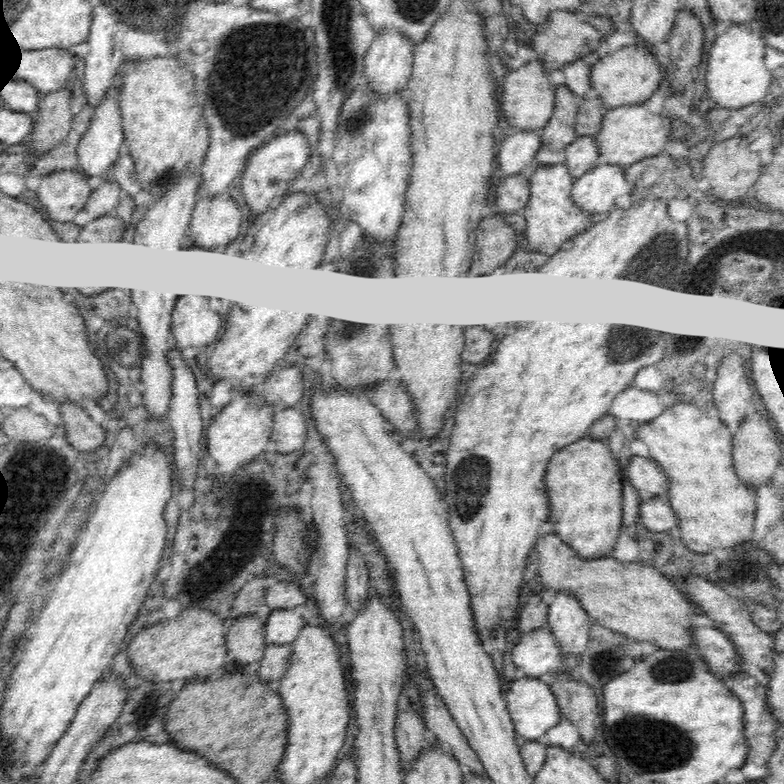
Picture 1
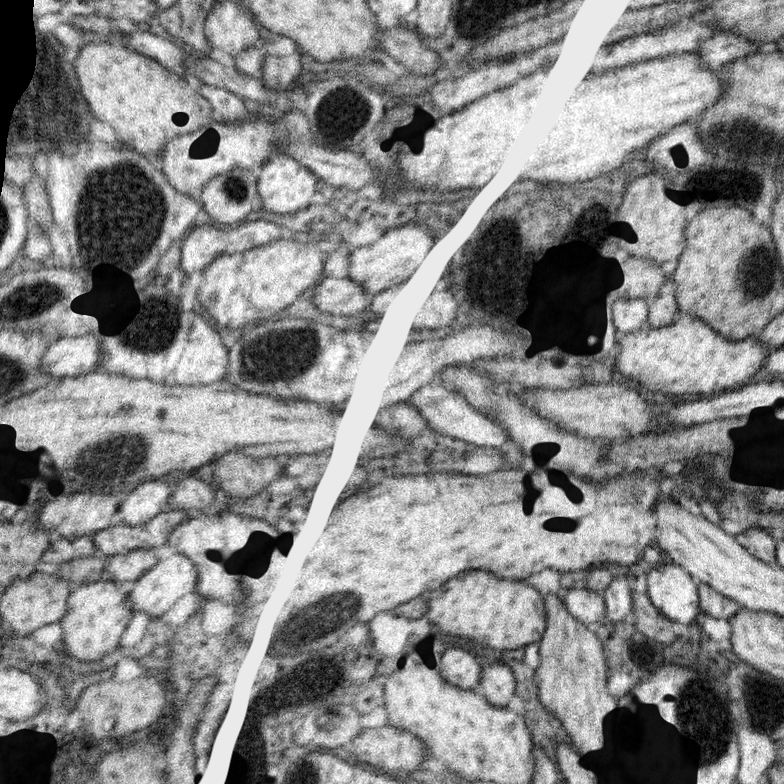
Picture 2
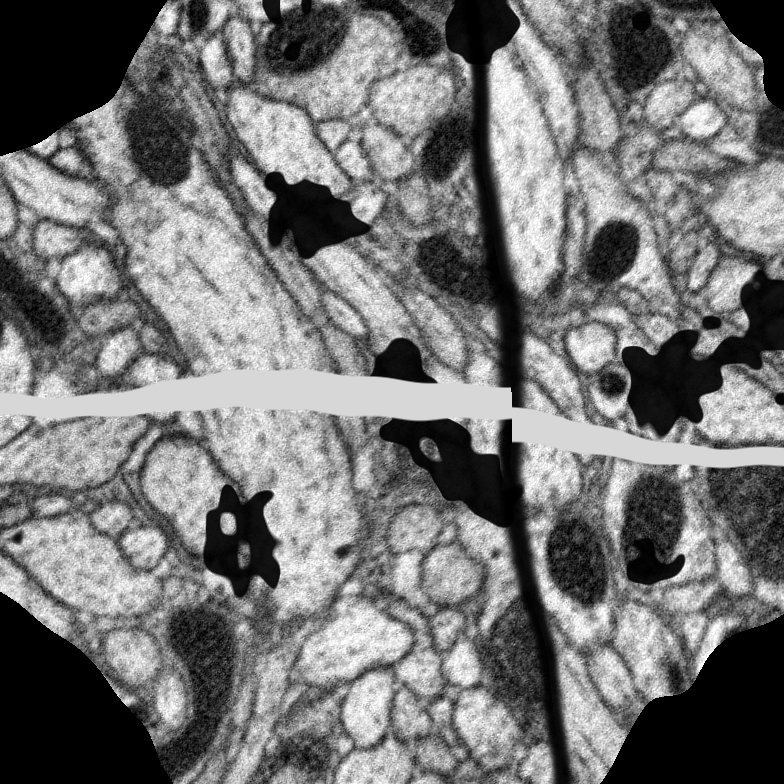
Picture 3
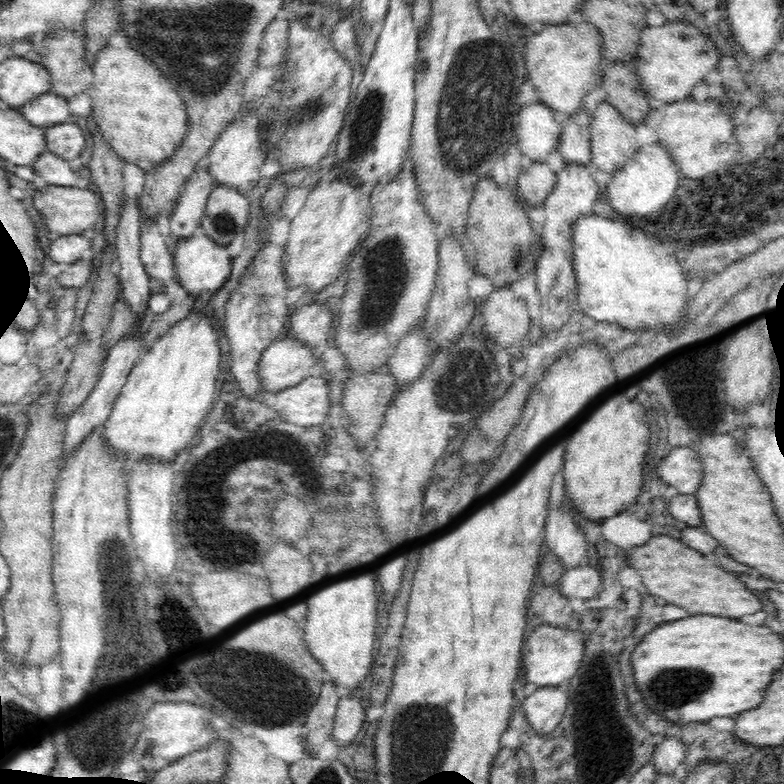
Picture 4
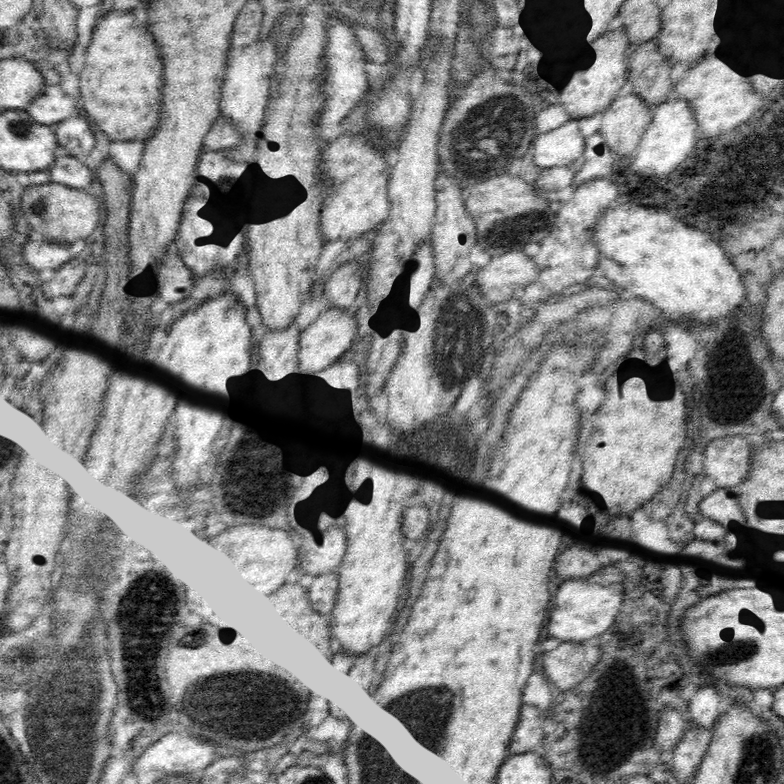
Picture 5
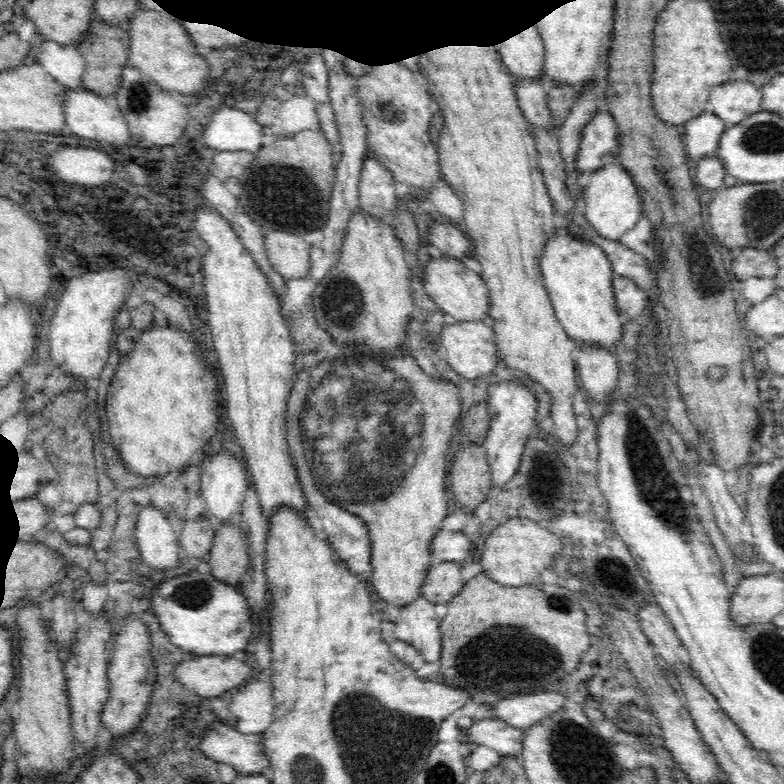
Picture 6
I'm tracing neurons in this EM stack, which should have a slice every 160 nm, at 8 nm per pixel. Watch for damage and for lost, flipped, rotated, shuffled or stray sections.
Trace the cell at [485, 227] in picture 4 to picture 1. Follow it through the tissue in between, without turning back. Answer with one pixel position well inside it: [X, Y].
[495, 244]

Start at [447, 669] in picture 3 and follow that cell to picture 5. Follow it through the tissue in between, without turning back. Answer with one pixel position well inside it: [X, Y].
[557, 149]

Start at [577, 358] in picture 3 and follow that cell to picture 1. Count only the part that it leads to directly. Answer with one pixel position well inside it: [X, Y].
[193, 324]

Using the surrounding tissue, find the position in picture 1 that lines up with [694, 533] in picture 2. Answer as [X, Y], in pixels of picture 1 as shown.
[479, 723]

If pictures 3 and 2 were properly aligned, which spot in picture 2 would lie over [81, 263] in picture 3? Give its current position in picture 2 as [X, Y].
[675, 600]

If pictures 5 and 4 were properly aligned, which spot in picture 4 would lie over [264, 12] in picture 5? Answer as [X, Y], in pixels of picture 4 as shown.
[279, 45]

